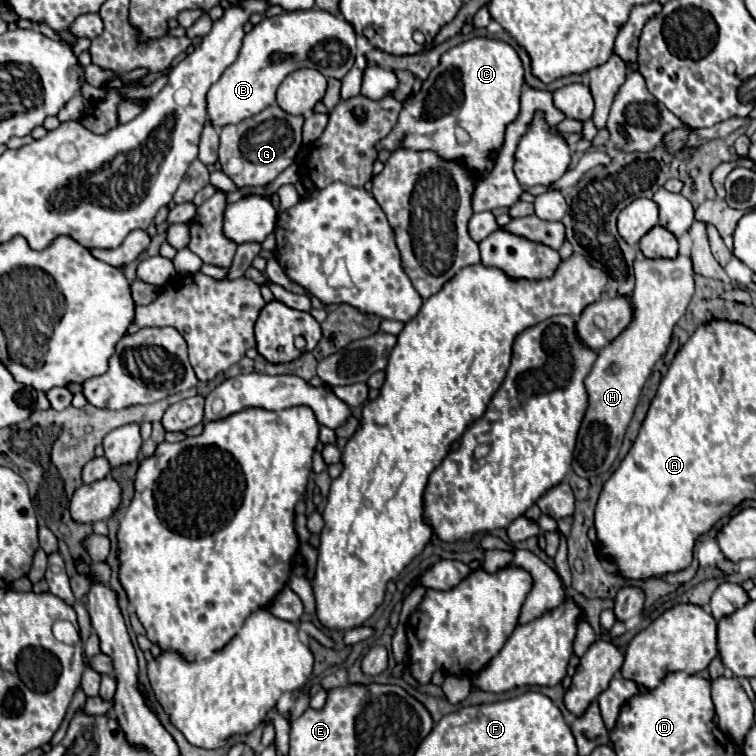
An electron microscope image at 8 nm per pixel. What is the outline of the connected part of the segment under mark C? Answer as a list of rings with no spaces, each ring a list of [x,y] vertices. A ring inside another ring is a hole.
[[[474,36],[460,46],[442,54],[438,68],[430,72],[418,94],[404,102],[398,124],[378,142],[376,149],[396,150],[398,146],[414,150],[436,150],[442,158],[464,158],[466,166],[480,170],[486,178],[494,166],[488,160],[492,150],[500,150],[506,124],[514,122],[520,112],[520,90],[524,84],[524,66],[516,50],[484,36]],[[456,128],[464,128],[470,136],[466,144],[456,140]]]

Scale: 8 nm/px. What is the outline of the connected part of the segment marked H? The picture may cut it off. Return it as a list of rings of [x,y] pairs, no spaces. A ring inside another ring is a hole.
[[[678,256],[674,260],[636,258],[634,274],[636,288],[630,296],[634,306],[634,320],[612,344],[598,352],[592,372],[584,380],[590,404],[578,432],[578,442],[572,460],[572,470],[580,478],[604,474],[616,460],[624,432],[638,404],[642,386],[658,358],[666,352],[672,328],[684,316],[694,294],[694,272],[688,256]]]

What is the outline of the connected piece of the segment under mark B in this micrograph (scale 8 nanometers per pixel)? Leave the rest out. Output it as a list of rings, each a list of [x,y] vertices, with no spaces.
[[[296,10],[264,18],[246,36],[240,54],[208,92],[208,116],[214,126],[238,124],[274,104],[280,82],[298,68],[314,68],[328,78],[344,78],[356,54],[354,28],[326,10]]]

